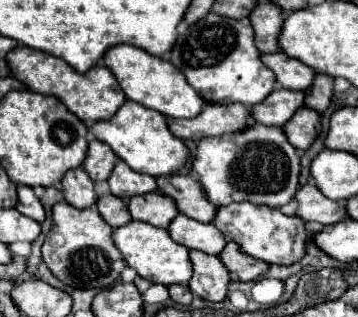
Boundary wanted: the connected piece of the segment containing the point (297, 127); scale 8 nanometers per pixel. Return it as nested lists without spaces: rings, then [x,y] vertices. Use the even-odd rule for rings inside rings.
[[[301,107],[285,125],[283,133],[287,135],[287,141],[295,149],[309,149],[309,145],[315,141],[315,137],[321,131],[321,121],[317,111],[309,107]]]

